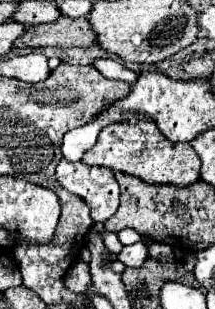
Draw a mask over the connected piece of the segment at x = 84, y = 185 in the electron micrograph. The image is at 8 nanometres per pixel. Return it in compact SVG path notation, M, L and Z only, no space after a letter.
M61 159L56 167L56 177L67 191L85 199L85 203L91 207L91 217L95 223L109 219L117 211L119 185L108 167Z

